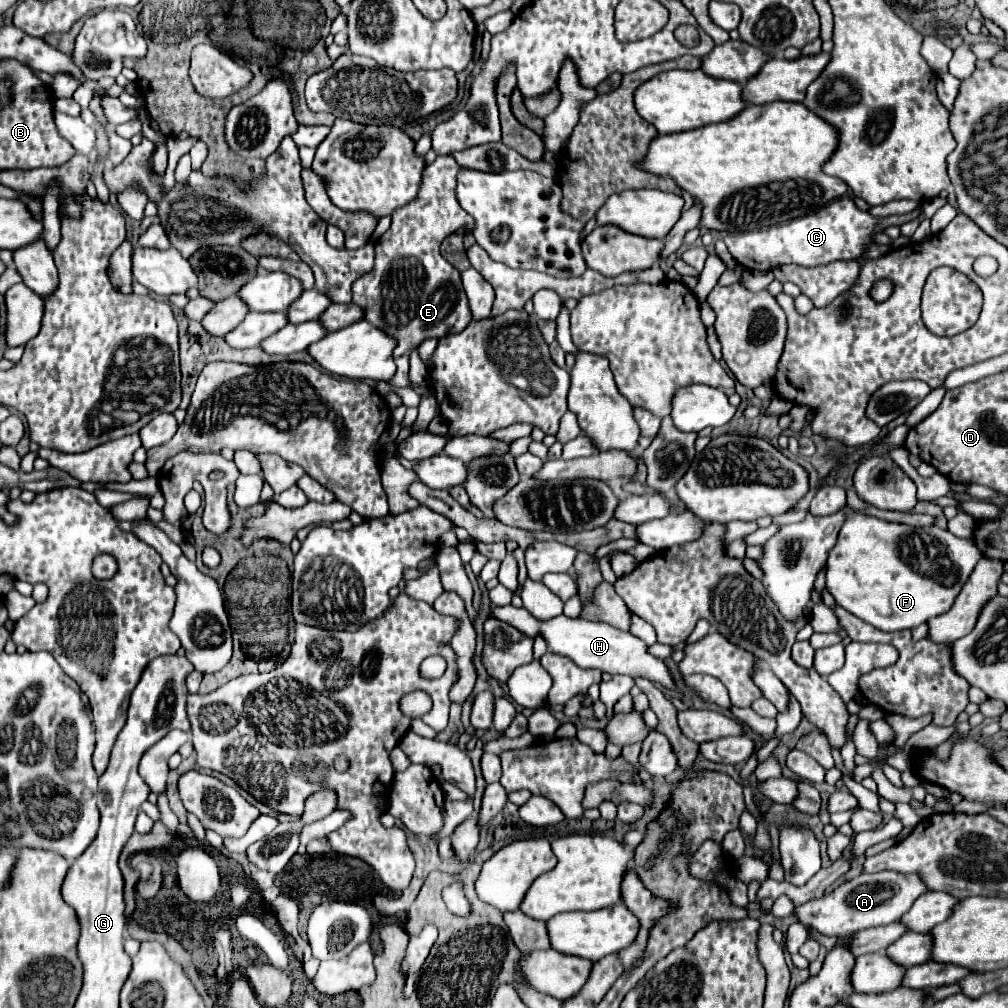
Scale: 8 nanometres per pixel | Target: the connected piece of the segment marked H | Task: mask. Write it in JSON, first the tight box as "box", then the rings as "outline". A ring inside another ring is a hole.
{"box":[488,606,674,688],"outline":[[[492,606],[488,616],[496,616],[498,620],[506,620],[508,624],[514,624],[520,632],[526,632],[526,636],[542,636],[548,642],[548,650],[554,654],[562,654],[570,660],[574,660],[582,668],[598,668],[608,674],[628,674],[628,676],[646,676],[652,682],[660,682],[666,688],[672,688],[674,682],[668,674],[668,668],[660,658],[654,658],[646,652],[646,644],[632,636],[630,632],[622,632],[606,622],[594,622],[594,620],[572,620],[564,614],[554,616],[550,620],[538,620],[534,618],[526,608],[514,608],[508,606]]]}

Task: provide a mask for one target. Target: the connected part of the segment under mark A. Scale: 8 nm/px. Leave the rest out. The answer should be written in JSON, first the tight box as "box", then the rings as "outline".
{"box":[794,872,926,936],"outline":[[[876,872],[876,874],[860,874],[854,880],[840,884],[830,894],[824,894],[818,900],[810,900],[798,906],[794,912],[804,926],[812,926],[824,936],[850,936],[862,928],[884,926],[896,922],[914,900],[926,892],[926,886],[918,876],[900,876],[898,872]]]}

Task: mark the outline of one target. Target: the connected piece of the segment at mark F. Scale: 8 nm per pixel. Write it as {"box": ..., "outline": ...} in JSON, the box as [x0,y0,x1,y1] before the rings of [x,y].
{"box":[826,510,982,632],"outline":[[[848,510],[848,518],[838,534],[836,546],[828,554],[826,562],[826,588],[832,592],[834,600],[860,620],[872,624],[882,632],[902,632],[914,630],[916,626],[928,622],[950,610],[958,592],[966,584],[974,566],[982,554],[974,546],[974,540],[958,538],[948,530],[938,526],[904,526],[884,520],[864,516],[862,512]]]}

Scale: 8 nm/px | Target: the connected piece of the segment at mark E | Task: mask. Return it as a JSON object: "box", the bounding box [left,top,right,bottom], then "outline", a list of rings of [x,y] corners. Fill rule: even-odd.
{"box":[352,156,474,358],"outline":[[[438,156],[430,166],[424,168],[418,196],[412,204],[406,204],[406,208],[398,208],[398,212],[392,214],[392,226],[378,240],[374,268],[352,284],[352,304],[364,310],[364,320],[374,324],[376,328],[382,328],[382,332],[386,332],[388,336],[394,336],[394,358],[410,354],[428,338],[440,340],[442,336],[462,332],[470,324],[470,308],[460,282],[460,272],[450,266],[440,254],[440,244],[446,236],[461,228],[465,228],[466,232],[474,230],[474,218],[470,218],[470,214],[464,212],[456,200],[454,188],[458,172],[460,166],[452,156]]]}

